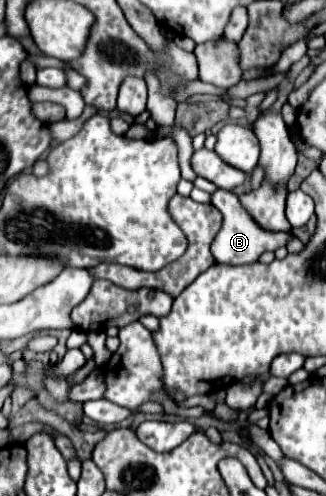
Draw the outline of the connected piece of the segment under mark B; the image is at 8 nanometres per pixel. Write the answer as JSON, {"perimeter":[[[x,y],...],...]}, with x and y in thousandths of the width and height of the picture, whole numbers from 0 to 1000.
{"perimeter":[[[669,381],[663,389],[650,389],[650,409],[663,413],[663,421],[675,421],[687,446],[681,446],[681,462],[669,466],[656,490],[650,490],[650,514],[663,518],[663,530],[687,530],[687,534],[761,534],[791,526],[791,518],[810,506],[847,506],[853,498],[877,498],[883,486],[896,482],[896,470],[822,470],[816,462],[804,462],[798,454],[785,454],[779,438],[767,438],[767,429],[755,429],[755,421],[742,417],[742,409],[730,405],[730,393],[718,393],[712,385],[681,385]]]}

